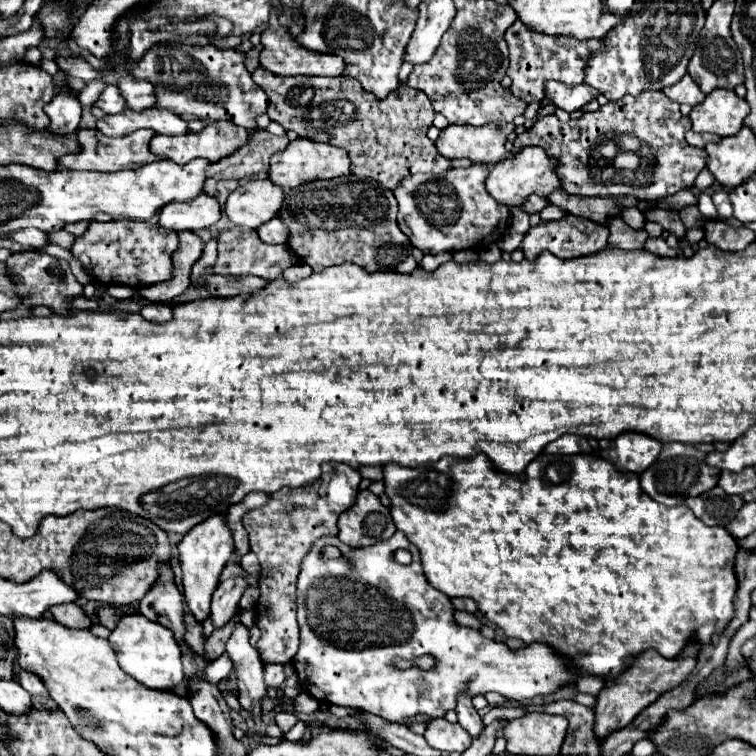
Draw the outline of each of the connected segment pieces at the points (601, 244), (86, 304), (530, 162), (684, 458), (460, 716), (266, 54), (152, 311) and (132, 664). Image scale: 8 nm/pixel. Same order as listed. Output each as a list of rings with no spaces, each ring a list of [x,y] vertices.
[[[567,214],[561,220],[549,220],[549,222],[539,222],[537,226],[529,228],[529,232],[523,238],[523,252],[527,260],[535,260],[537,254],[543,250],[553,252],[559,258],[579,258],[587,254],[595,254],[607,246],[607,228],[603,224],[591,222],[587,218],[579,218],[573,214]]]
[[[75,296],[73,300],[69,300],[69,308],[75,308],[75,310],[95,310],[97,304],[85,296]]]
[[[529,146],[525,150],[521,150],[519,154],[515,154],[509,160],[503,160],[501,164],[495,164],[487,176],[487,190],[491,192],[491,196],[501,202],[511,206],[519,206],[521,200],[525,200],[525,196],[529,194],[537,194],[547,198],[553,190],[563,190],[561,180],[557,176],[557,160],[553,160],[553,156],[549,156],[543,148],[539,146]]]
[[[663,444],[661,456],[641,474],[641,488],[647,492],[655,502],[673,506],[681,504],[687,496],[701,496],[709,488],[717,486],[719,470],[709,468],[705,464],[705,450],[699,450],[691,444]]]
[[[461,692],[461,694],[457,696],[457,708],[455,708],[455,712],[457,712],[457,722],[459,722],[471,736],[477,736],[477,734],[481,732],[483,722],[481,722],[481,718],[479,718],[477,710],[473,708],[471,696],[469,696],[467,692]]]
[[[271,12],[269,16],[269,26],[267,30],[261,32],[261,66],[277,76],[297,76],[297,74],[305,74],[305,76],[341,76],[343,74],[343,66],[345,62],[341,60],[341,56],[333,56],[333,54],[319,54],[319,52],[309,52],[305,48],[301,48],[291,36],[289,32],[277,24],[277,12]]]
[[[145,304],[143,310],[141,310],[141,316],[149,322],[169,322],[173,318],[173,310],[167,306],[167,304]]]
[[[141,614],[123,616],[117,628],[111,632],[109,644],[117,652],[121,670],[125,670],[131,678],[135,678],[147,688],[173,690],[185,678],[181,666],[181,650],[173,640],[173,632],[169,632],[169,628],[161,624],[153,624],[151,620],[145,620],[145,616]]]

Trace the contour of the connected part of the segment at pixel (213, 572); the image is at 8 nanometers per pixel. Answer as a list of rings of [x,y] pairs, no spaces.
[[[211,516],[209,520],[203,520],[201,524],[197,524],[197,528],[189,530],[179,542],[179,562],[183,570],[185,600],[193,616],[197,616],[197,620],[201,622],[209,616],[209,604],[211,604],[213,590],[219,584],[219,574],[229,562],[231,552],[233,552],[233,534],[227,528],[225,516]]]

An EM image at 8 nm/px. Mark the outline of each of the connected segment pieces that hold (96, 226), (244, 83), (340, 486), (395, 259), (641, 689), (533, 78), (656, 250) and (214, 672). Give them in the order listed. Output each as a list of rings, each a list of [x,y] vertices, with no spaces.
[[[111,220],[91,222],[83,236],[75,238],[71,254],[81,262],[83,270],[105,286],[123,284],[133,290],[141,290],[149,284],[171,280],[173,264],[171,254],[179,248],[177,232],[169,232],[161,226],[139,220]]]
[[[179,42],[157,44],[137,64],[129,64],[135,78],[149,80],[157,88],[157,108],[167,108],[185,122],[201,120],[203,124],[227,120],[243,126],[249,138],[257,132],[257,116],[267,110],[267,94],[253,82],[245,68],[245,54],[209,46],[187,46]]]
[[[323,464],[321,466],[321,476],[313,482],[307,484],[305,488],[281,488],[273,494],[269,494],[269,500],[265,506],[255,508],[251,512],[245,514],[243,524],[245,530],[249,534],[249,546],[251,550],[257,554],[259,562],[261,562],[261,576],[259,576],[259,590],[261,590],[261,600],[257,602],[257,626],[261,630],[261,638],[257,644],[259,656],[263,660],[263,664],[289,664],[293,660],[293,656],[297,654],[299,648],[299,624],[297,624],[297,604],[295,600],[295,590],[297,590],[297,576],[299,576],[299,568],[303,558],[309,554],[313,542],[321,536],[337,536],[337,518],[339,514],[343,514],[347,508],[351,508],[355,504],[357,498],[357,490],[359,490],[359,482],[361,482],[361,474],[353,468],[349,468],[347,464]]]
[[[343,176],[297,186],[285,194],[277,218],[289,228],[287,246],[299,262],[309,264],[315,272],[343,262],[353,262],[367,272],[395,270],[409,274],[417,268],[411,242],[397,224],[397,200],[391,190],[373,180]]]
[[[689,644],[677,660],[661,658],[661,656],[657,656],[657,652],[643,652],[641,656],[635,658],[633,666],[629,670],[625,670],[623,678],[605,680],[605,686],[597,694],[597,704],[593,708],[593,712],[595,712],[595,726],[593,726],[595,736],[607,738],[615,730],[629,726],[641,710],[645,710],[649,704],[653,704],[667,690],[679,686],[691,674],[695,660],[697,660],[697,652],[699,652],[697,644]]]
[[[517,20],[507,32],[505,42],[509,46],[509,68],[511,76],[511,92],[513,96],[525,102],[539,102],[545,96],[545,84],[556,80],[565,84],[580,84],[585,78],[585,64],[589,58],[605,48],[603,40],[573,40],[571,36],[545,36],[541,32],[531,30],[521,20]]]
[[[647,238],[647,242],[645,242],[645,250],[647,252],[653,252],[653,254],[659,254],[659,256],[675,256],[677,254],[677,250],[673,250],[667,242],[665,242],[665,238]]]
[[[224,653],[206,666],[204,678],[212,684],[217,684],[219,680],[229,675],[232,667],[232,661],[229,659],[227,653]]]

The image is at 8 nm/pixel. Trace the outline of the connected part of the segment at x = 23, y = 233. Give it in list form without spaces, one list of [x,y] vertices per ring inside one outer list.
[[[25,228],[25,230],[11,232],[11,234],[7,234],[7,238],[19,242],[23,246],[23,250],[37,250],[47,244],[47,234],[37,228]]]

